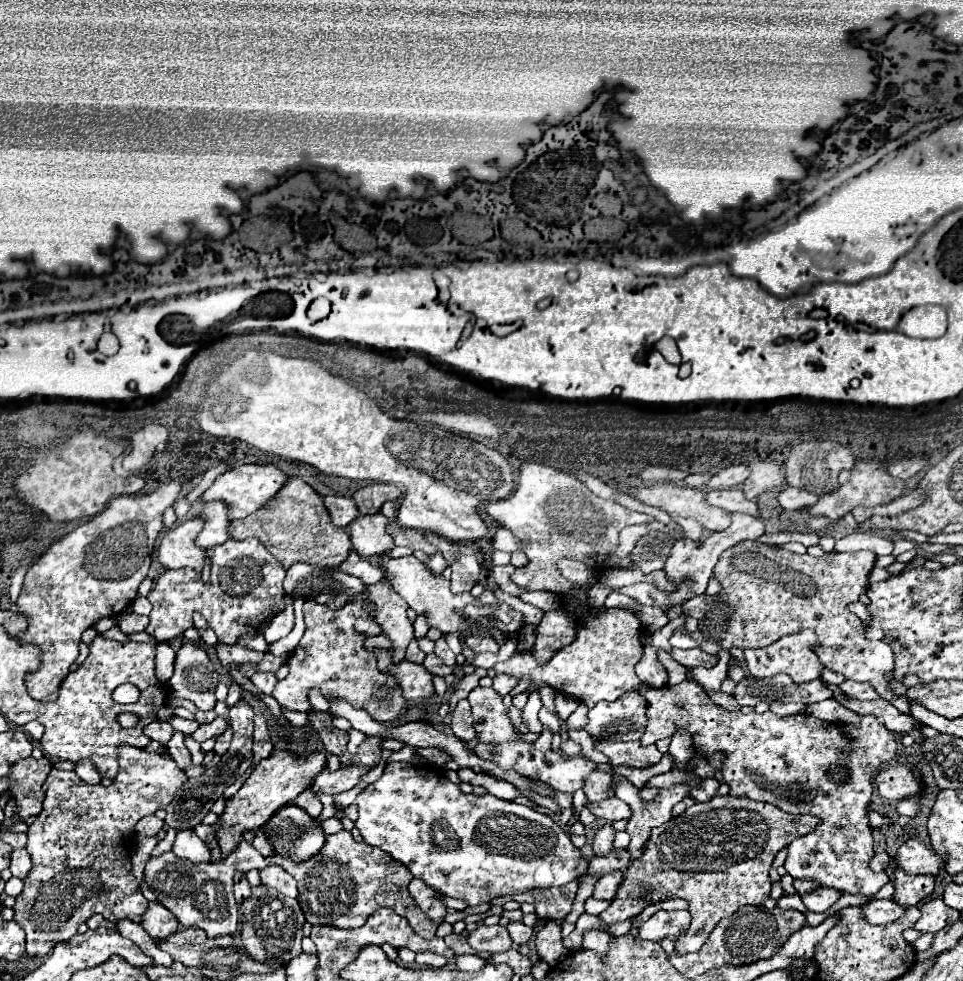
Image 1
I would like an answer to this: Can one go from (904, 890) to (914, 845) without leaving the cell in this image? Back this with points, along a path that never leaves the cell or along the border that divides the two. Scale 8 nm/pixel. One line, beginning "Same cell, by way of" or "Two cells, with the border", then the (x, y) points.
Two cells, with the border (896, 869), (903, 869), (905, 872), (908, 872), (912, 875), (936, 875)

